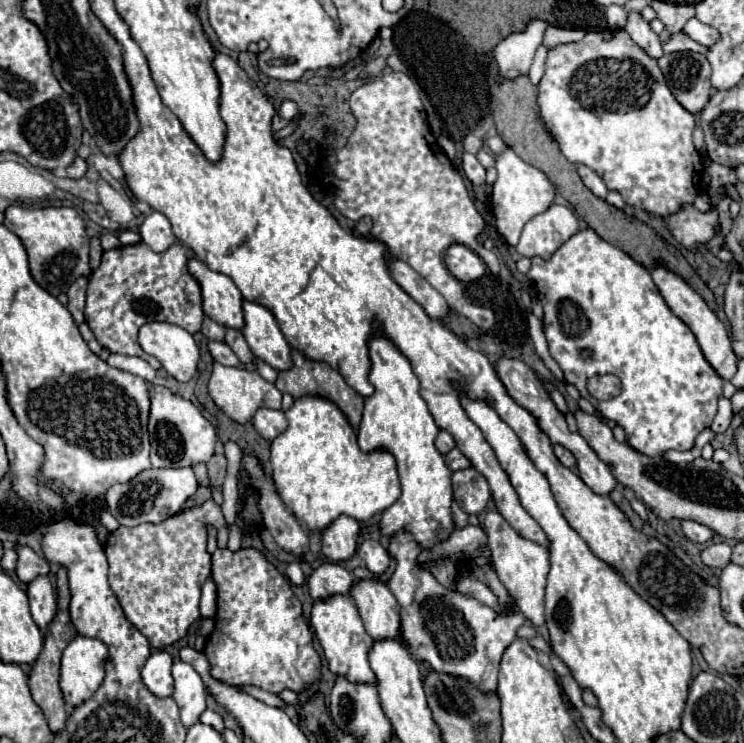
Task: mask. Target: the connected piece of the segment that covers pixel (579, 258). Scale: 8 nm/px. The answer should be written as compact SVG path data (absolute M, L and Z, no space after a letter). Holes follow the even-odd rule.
M593 229L575 233L549 261L539 257L533 257L531 261L533 265L527 277L543 291L545 337L551 357L559 363L565 379L573 383L579 393L603 413L603 417L613 419L625 429L627 443L635 451L649 457L661 457L671 449L689 451L695 445L695 437L711 425L725 379L707 363L691 329L665 305L649 271L633 261L625 251L603 241ZM587 347L593 351L591 361L585 361L579 355L581 349ZM603 373L613 373L623 383L621 393L609 401L597 401L585 387L585 381L591 375Z

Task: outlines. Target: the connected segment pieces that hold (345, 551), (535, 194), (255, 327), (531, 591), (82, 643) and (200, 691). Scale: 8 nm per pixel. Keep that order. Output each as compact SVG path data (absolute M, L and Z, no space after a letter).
M339 515L321 531L321 549L331 561L345 561L355 553L359 523L349 515Z
M511 149L497 155L495 161L497 161L497 181L493 183L493 193L491 193L491 207L493 207L493 215L495 215L495 227L497 227L499 235L509 245L515 247L517 241L519 241L523 225L529 219L533 219L535 215L549 209L549 205L555 199L555 187L543 171L539 171L537 167L525 163Z
M243 301L245 325L241 329L255 357L267 361L277 371L291 367L291 347L285 341L275 315L253 301Z
M497 509L487 511L483 527L489 537L487 545L491 549L491 559L497 569L497 575L501 583L507 587L507 591L517 599L515 603L517 611L523 613L533 625L543 625L545 623L545 583L549 573L547 549L531 539L521 537Z
M77 635L69 643L62 653L59 680L67 705L79 707L93 697L105 677L105 659L107 647L99 639Z
M177 661L173 665L173 679L175 679L175 693L173 699L179 705L181 721L185 727L199 721L199 715L205 711L205 699L207 691L199 677L199 673L193 669L193 665Z

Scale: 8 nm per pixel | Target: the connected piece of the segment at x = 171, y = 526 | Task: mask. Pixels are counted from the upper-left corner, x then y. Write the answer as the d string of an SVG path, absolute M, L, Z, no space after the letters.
M213 499L175 513L161 523L119 527L107 537L105 553L109 559L109 585L119 597L125 617L155 649L177 643L201 617L201 587L211 573L207 527L217 529L217 545L226 548L229 537L227 523L221 507Z

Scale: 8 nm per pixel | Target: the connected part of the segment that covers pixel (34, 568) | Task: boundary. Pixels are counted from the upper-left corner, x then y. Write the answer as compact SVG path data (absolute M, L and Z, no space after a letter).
M17 543L15 545L15 551L17 551L17 555L19 555L19 559L17 559L17 577L23 581L23 583L29 583L33 577L37 577L37 575L47 575L49 573L49 563L41 557L41 555L37 555L31 547L27 547L27 545L21 545L21 543Z

